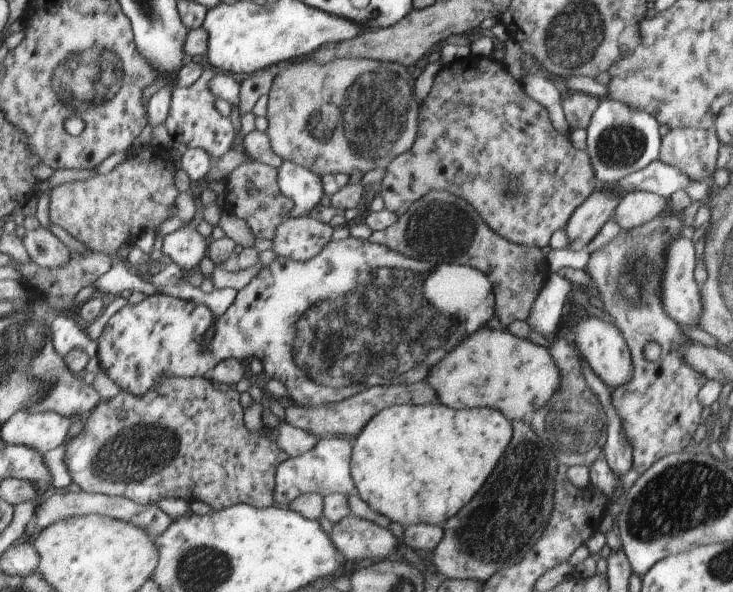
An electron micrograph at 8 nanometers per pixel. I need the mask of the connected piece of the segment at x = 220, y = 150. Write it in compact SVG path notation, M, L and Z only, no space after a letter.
M204 65L203 72L192 86L182 88L175 86L173 90L172 111L164 122L168 134L173 138L174 145L186 144L188 147L200 148L208 152L210 157L219 159L224 156L234 142L234 126L230 117L222 116L216 109L216 94L210 90L208 82L216 76L217 70Z

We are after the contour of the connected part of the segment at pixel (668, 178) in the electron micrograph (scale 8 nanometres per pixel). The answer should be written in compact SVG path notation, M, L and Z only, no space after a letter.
M659 158L638 170L612 183L602 183L610 192L624 198L633 192L644 191L670 197L676 190L684 190L691 185L680 170L664 164Z

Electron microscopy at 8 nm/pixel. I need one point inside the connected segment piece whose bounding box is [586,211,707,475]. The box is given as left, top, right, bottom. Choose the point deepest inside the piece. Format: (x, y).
(659, 408)

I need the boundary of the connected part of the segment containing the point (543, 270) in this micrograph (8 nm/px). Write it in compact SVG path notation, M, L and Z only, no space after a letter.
M431 190L430 194L423 195L398 220L381 231L374 231L369 238L372 244L381 244L395 250L407 257L424 261L428 268L441 264L453 264L460 266L471 266L482 271L491 282L495 294L495 316L506 328L514 320L526 320L532 304L536 302L539 292L548 277L549 268L547 256L540 247L519 245L496 234L483 218L464 199L454 196L448 191Z

